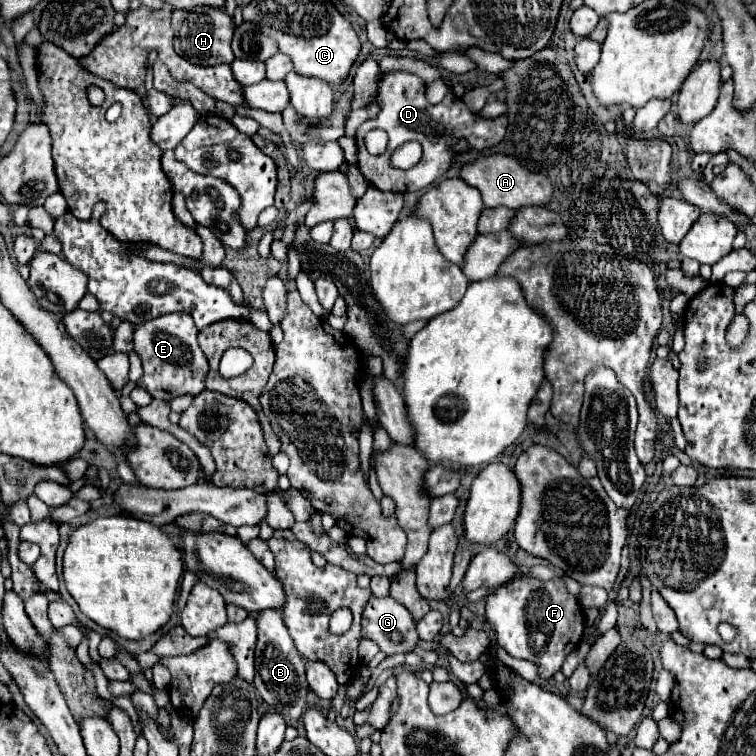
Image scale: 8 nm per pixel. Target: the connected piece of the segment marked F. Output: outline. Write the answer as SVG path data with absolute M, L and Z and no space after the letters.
M558 577L546 583L536 579L516 579L498 587L486 597L486 621L494 631L496 643L510 657L536 663L538 677L542 679L560 671L562 661L578 647L586 629L578 599L568 593L564 581Z

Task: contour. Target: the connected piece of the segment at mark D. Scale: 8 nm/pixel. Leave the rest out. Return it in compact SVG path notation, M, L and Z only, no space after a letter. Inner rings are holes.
M386 73L384 79L380 79L380 83L378 83L378 99L382 103L382 111L378 113L376 119L368 119L358 127L356 143L358 143L358 167L360 167L362 175L366 177L366 181L376 185L380 191L398 191L398 193L420 191L450 169L450 165L454 163L452 147L458 143L458 139L466 139L470 149L484 151L488 147L498 145L504 139L506 127L508 127L506 115L500 115L494 119L478 117L452 91L448 91L448 95L442 99L442 103L430 105L426 101L424 81L420 77L408 75L408 73ZM372 127L382 127L390 137L388 149L382 155L370 155L364 147L364 135ZM410 139L416 139L422 145L422 149L424 149L422 159L406 171L390 167L390 153L398 145L402 145L404 141L410 141Z

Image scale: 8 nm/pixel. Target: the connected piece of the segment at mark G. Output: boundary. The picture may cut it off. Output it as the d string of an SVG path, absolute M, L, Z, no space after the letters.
M372 597L362 615L362 635L374 639L386 655L410 653L418 647L416 621L392 597Z

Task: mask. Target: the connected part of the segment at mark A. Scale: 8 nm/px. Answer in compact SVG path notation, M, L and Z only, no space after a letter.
M490 155L490 157L480 157L478 161L462 167L460 177L476 187L482 193L484 205L486 207L510 207L514 211L522 209L522 207L530 207L530 205L548 205L550 203L550 195L554 191L554 185L550 183L550 177L544 173L536 173L530 171L526 167L522 167L516 159L506 157L506 155Z

